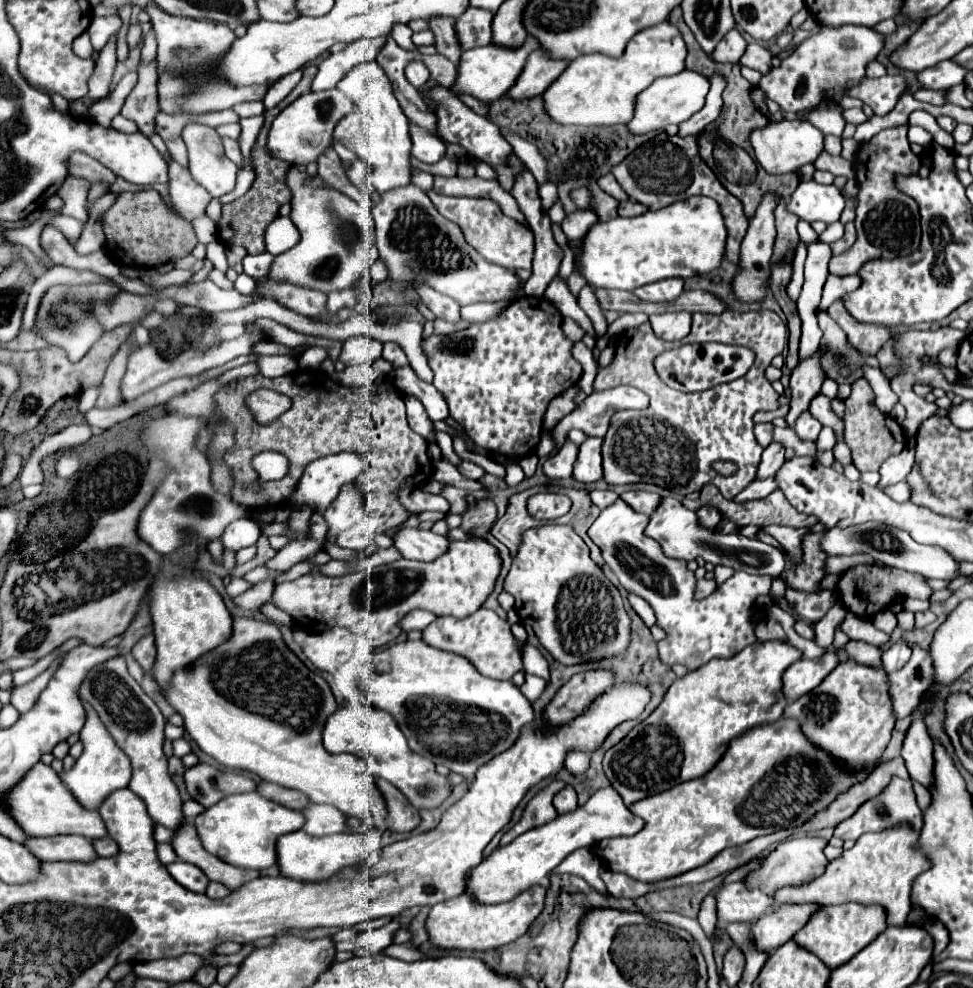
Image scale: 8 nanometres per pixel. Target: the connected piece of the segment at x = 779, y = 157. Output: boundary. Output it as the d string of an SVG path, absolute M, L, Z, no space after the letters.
M770 120L766 126L754 128L750 132L750 144L754 148L756 160L768 174L796 172L800 166L814 162L816 156L822 152L822 140L824 134L806 120Z

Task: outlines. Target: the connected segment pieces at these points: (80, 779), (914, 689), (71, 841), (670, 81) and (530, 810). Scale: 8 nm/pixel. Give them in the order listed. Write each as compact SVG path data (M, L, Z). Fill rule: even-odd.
M81 699L86 710L86 724L80 732L80 740L84 742L84 752L76 760L74 768L68 772L62 772L62 782L70 788L70 792L76 796L76 800L90 810L96 810L100 802L114 790L126 788L132 777L132 767L129 758L124 754L114 740L110 738L108 730L100 724L100 718L94 708L86 701Z
M918 646L912 648L910 662L890 678L890 702L896 718L908 718L910 712L920 704L922 694L932 684L932 660L928 650Z
M52 836L52 838L28 838L26 846L42 862L92 862L98 858L94 854L94 844L86 836Z
M682 70L674 76L662 76L656 78L650 88L642 90L636 98L636 108L634 108L634 118L626 124L630 134L646 134L652 130L662 130L668 124L678 124L690 118L694 112L698 112L704 106L704 98L708 94L710 82L692 70Z
M552 780L544 790L536 792L536 796L526 804L524 812L522 812L522 818L510 828L510 832L506 832L500 840L500 844L508 844L512 842L518 834L530 830L530 828L536 828L536 826L542 826L546 822L550 822L554 816L556 816L556 810L552 806L552 796L564 788L564 782L562 780Z

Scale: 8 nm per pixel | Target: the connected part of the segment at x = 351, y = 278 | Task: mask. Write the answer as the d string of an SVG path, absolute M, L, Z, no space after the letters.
M290 166L286 174L286 186L294 200L290 220L300 230L300 242L274 258L268 278L330 294L358 284L368 268L378 260L374 220L372 214L362 210L352 198L346 198L342 192L328 186L314 188L310 186L310 180L312 176L306 172L306 166Z

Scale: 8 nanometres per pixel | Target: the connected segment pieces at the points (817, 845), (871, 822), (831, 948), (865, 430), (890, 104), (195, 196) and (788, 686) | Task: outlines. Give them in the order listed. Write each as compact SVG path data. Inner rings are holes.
M796 836L796 838L790 838L786 840L784 844L776 846L768 858L764 860L762 868L752 872L748 876L748 884L754 888L756 884L764 890L764 892L774 892L778 886L786 886L786 884L800 884L800 882L808 882L812 878L816 878L818 874L824 872L824 866L826 866L826 856L824 856L824 846L828 844L828 840L824 838L814 838L814 836Z
M892 778L890 784L886 786L886 790L882 790L882 794L866 800L850 818L846 818L846 822L840 822L834 828L834 836L842 838L842 840L858 840L858 836L862 836L864 832L882 832L886 828L894 828L900 824L908 824L912 830L920 830L922 828L922 810L916 804L912 784L902 778Z
M854 902L838 906L820 906L806 922L806 928L794 934L794 942L804 950L816 954L828 968L838 968L868 946L886 928L886 914L882 906L860 906Z
M858 380L852 382L852 394L848 400L844 400L846 404L846 416L844 416L844 442L848 444L848 448L852 450L852 460L854 466L860 472L866 470L878 470L880 464L890 458L892 454L902 452L902 448L906 446L906 436L904 430L894 422L892 416L882 414L876 406L870 406L870 400L874 400L874 392L870 388L870 384L866 380ZM890 422L890 428L888 428ZM894 426L896 426L896 438L894 438Z
M882 76L882 78L862 78L862 86L854 86L850 96L860 98L868 104L874 114L886 114L894 108L900 94L904 92L902 76Z
M174 164L170 166L168 172L168 194L170 194L170 204L176 214L186 218L188 222L194 222L206 212L208 202L212 200L206 190L202 190L194 178L190 178L190 170Z
M826 650L824 656L816 660L798 660L786 668L782 678L782 692L788 702L794 702L802 694L814 690L834 668L838 666L838 658L834 652Z

